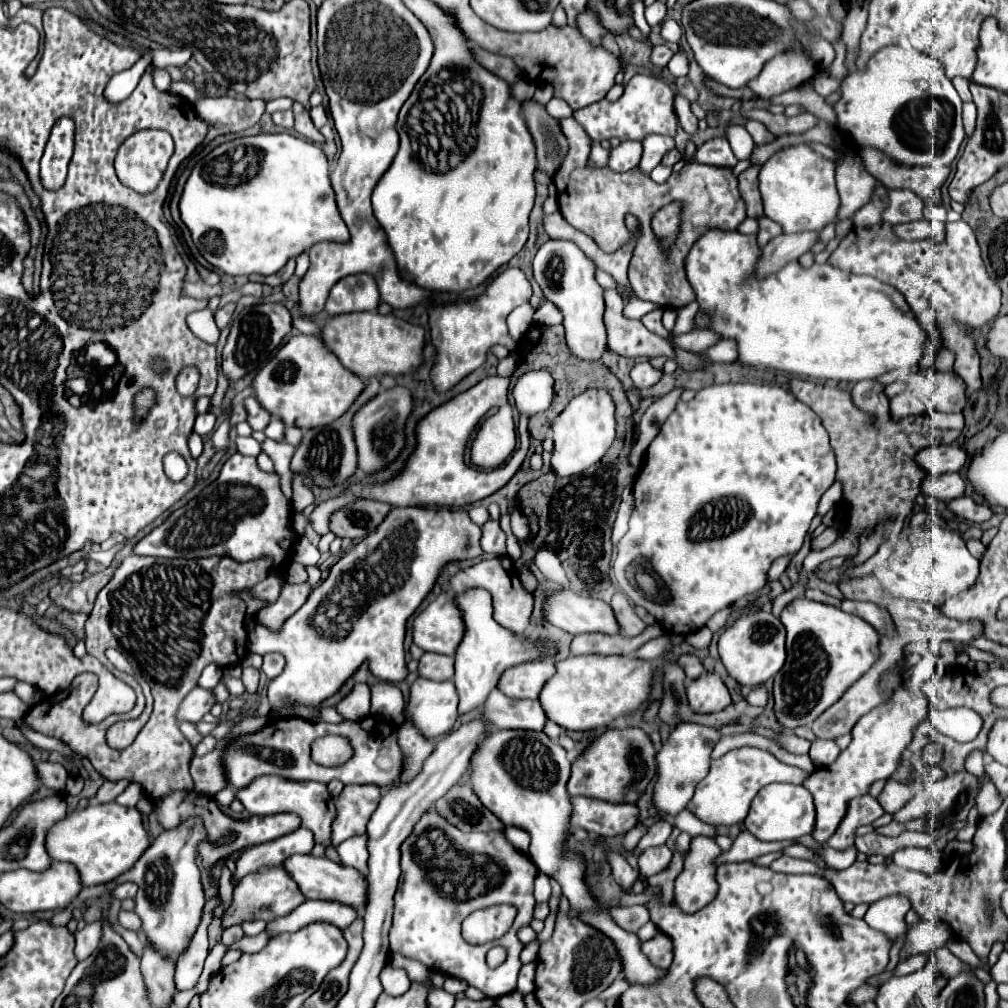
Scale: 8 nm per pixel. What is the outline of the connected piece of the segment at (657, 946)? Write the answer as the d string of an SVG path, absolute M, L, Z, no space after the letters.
M662 931L656 937L652 937L650 941L644 941L642 951L648 955L648 959L652 959L662 969L670 967L670 963L672 963L672 941Z

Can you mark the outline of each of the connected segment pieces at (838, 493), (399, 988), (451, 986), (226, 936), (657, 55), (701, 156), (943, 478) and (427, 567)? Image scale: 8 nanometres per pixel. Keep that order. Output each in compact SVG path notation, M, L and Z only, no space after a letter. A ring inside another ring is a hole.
M834 481L830 487L828 487L828 491L822 495L822 499L820 499L820 505L818 505L818 515L826 515L826 511L830 509L830 507L834 507L834 505L838 505L840 503L840 499L842 499L842 483L840 481Z
M386 965L382 969L380 981L382 981L384 991L390 993L390 995L402 995L410 987L408 973L404 969L396 969L396 967L390 967L390 965Z
M446 977L446 983L444 983L444 991L452 993L452 995L462 995L470 985L464 981L464 979L454 979L454 977Z
M232 925L232 927L228 927L228 929L222 933L222 943L226 943L226 945L232 945L232 943L240 941L242 937L244 937L244 933L242 933L242 927L240 927L240 925Z
M656 45L656 47L652 49L652 57L650 57L650 61L652 61L654 65L666 67L668 61L672 59L672 55L674 55L674 51L672 51L668 45Z
M714 139L708 141L706 145L702 145L696 153L696 161L698 163L710 163L710 165L720 165L720 167L734 167L738 163L738 159L734 157L728 141L724 139Z
M948 473L948 475L940 475L940 477L926 477L924 481L924 491L934 497L934 499L942 499L942 501L952 501L956 497L962 497L966 493L968 481L960 477L960 473Z
M394 507L384 523L370 533L364 541L352 547L332 569L326 581L322 581L308 601L284 623L280 633L272 633L266 627L254 625L254 631L248 635L248 649L252 653L282 653L286 659L284 673L270 681L268 699L274 711L280 711L282 717L292 717L292 709L286 701L296 701L302 705L318 707L328 697L336 695L340 687L358 671L360 663L370 661L370 671L384 681L400 683L408 675L406 667L406 621L420 607L426 595L434 589L442 569L454 561L474 559L482 555L480 547L482 527L472 523L466 511L454 509L428 509L428 507ZM318 607L324 607L328 621L312 621Z

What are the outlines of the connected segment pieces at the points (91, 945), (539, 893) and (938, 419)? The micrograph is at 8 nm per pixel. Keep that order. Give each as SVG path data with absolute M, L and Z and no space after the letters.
M98 919L98 921L88 923L84 929L76 931L76 935L74 935L76 937L76 949L74 949L74 953L76 953L78 961L84 961L98 947L100 937L102 937L102 927L104 927L104 923Z
M538 873L536 881L534 881L534 897L536 897L536 901L548 901L550 893L552 893L552 889L550 889L548 877L544 873Z
M936 412L935 416L930 419L930 427L939 429L964 428L965 419L961 412L951 414Z

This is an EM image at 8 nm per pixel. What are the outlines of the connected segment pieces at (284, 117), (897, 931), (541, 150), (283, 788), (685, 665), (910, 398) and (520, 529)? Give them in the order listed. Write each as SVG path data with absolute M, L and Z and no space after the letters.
M288 109L288 111L276 111L276 113L272 115L272 119L274 119L274 123L280 125L280 127L286 127L286 129L292 129L292 127L294 127L294 117L292 117L292 111L290 111L290 109Z
M888 895L872 903L864 915L864 921L878 931L884 931L892 941L908 931L904 915L912 909L912 903L906 895Z
M526 99L522 103L522 115L534 137L538 169L554 179L556 171L564 163L564 157L568 155L568 139L560 129L560 121L548 115L546 107L534 99Z
M266 775L264 779L256 779L248 787L244 787L244 791L236 791L236 797L242 801L250 815L296 813L302 819L302 825L314 833L316 843L332 847L332 821L336 817L336 801L324 783L300 783L284 777Z
M682 655L678 663L680 663L680 667L686 671L686 679L688 679L688 681L696 681L696 679L704 673L704 667L702 667L700 659L694 657L694 655Z
M904 391L894 399L890 399L890 417L894 421L902 421L910 415L922 415L922 413L924 413L922 401L916 399L916 395L912 395L910 391Z
M520 511L512 513L512 533L516 535L516 539L526 539L530 535L528 521L526 521L526 517Z

